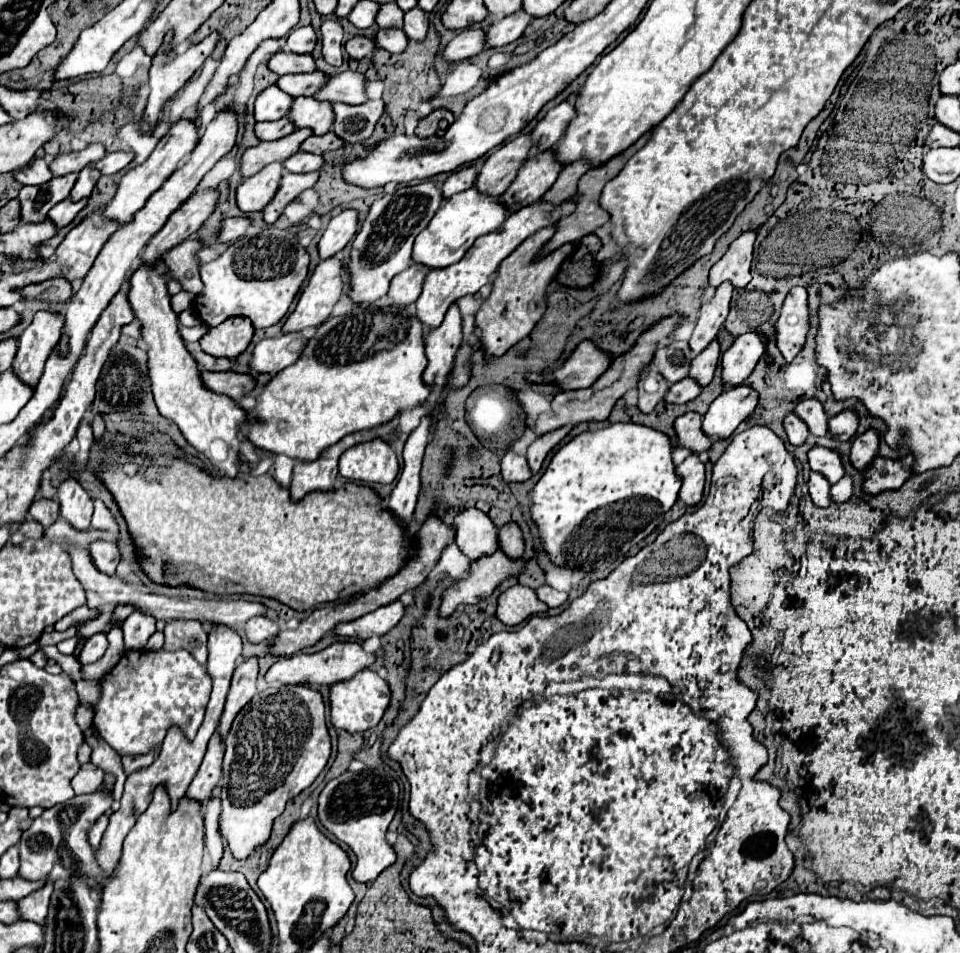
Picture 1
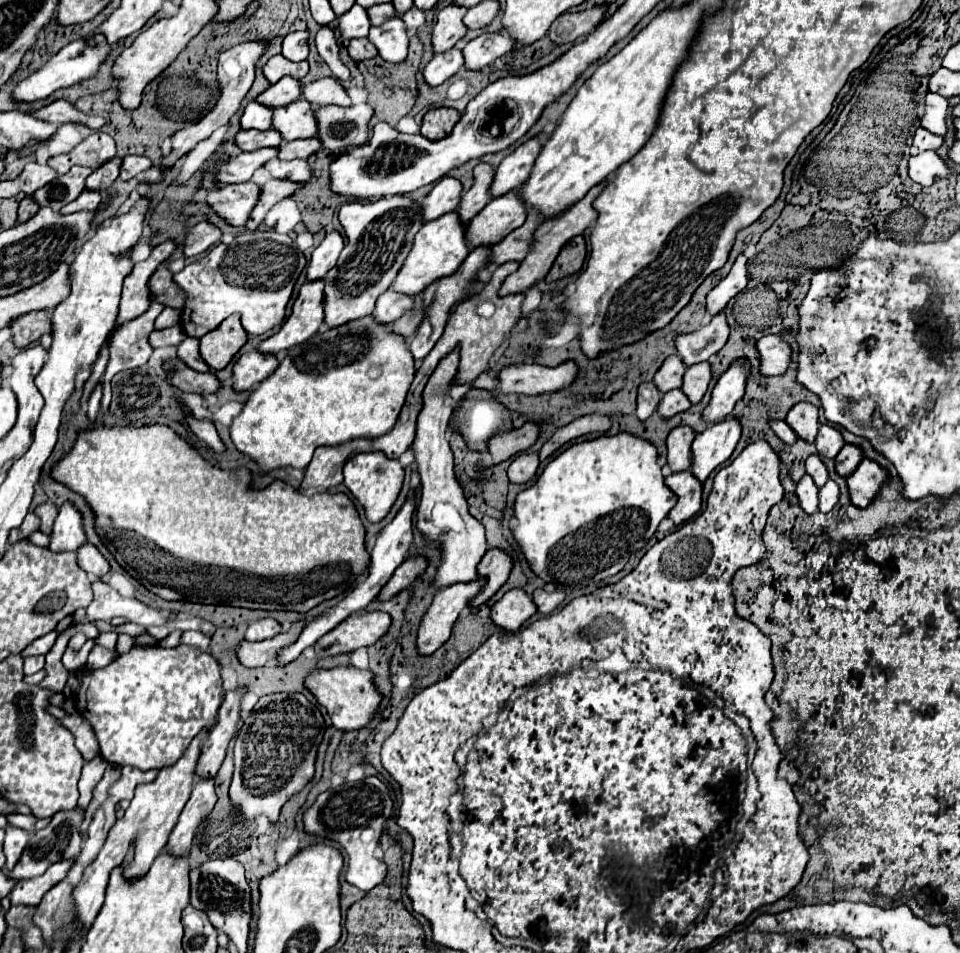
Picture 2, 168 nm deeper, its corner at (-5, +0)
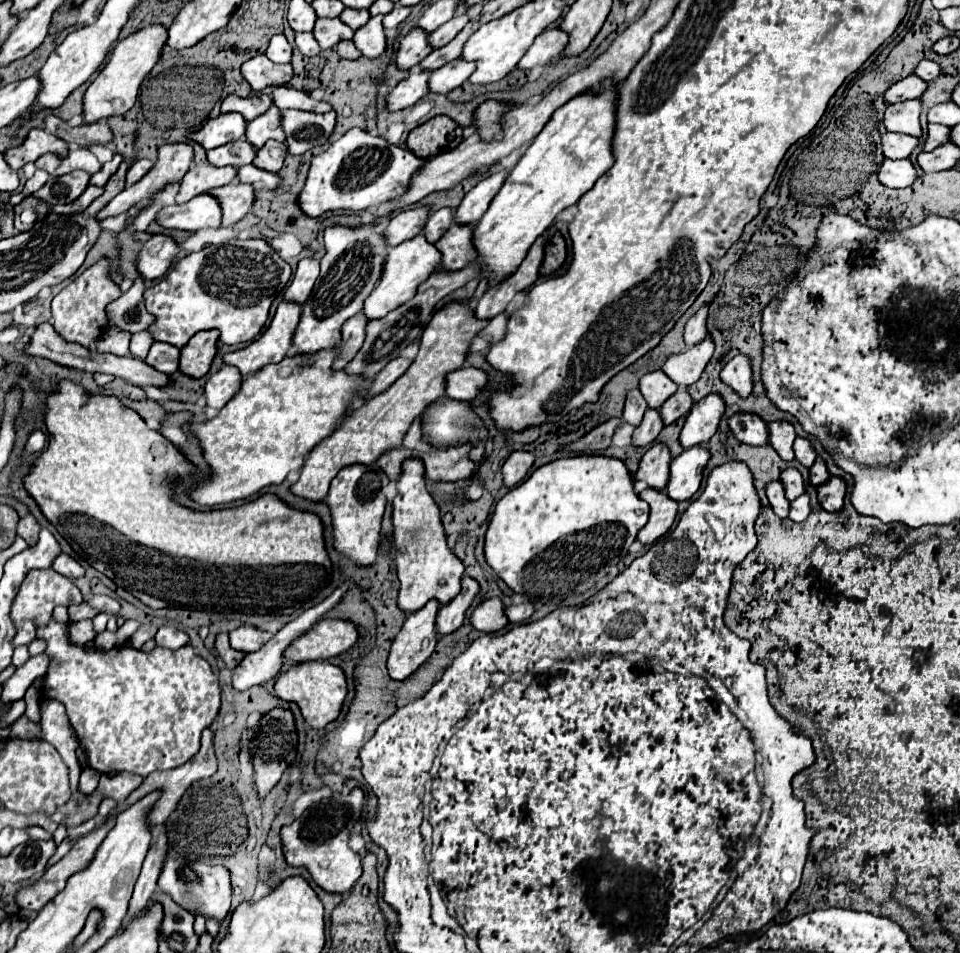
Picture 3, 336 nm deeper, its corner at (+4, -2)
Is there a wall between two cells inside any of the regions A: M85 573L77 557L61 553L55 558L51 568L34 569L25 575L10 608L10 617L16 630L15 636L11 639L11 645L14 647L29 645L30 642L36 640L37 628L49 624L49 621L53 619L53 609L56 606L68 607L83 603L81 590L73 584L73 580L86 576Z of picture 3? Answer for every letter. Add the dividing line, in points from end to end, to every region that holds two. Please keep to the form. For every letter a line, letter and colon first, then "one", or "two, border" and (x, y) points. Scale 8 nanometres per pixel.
A: two, border (51, 567), (62, 574), (73, 579)

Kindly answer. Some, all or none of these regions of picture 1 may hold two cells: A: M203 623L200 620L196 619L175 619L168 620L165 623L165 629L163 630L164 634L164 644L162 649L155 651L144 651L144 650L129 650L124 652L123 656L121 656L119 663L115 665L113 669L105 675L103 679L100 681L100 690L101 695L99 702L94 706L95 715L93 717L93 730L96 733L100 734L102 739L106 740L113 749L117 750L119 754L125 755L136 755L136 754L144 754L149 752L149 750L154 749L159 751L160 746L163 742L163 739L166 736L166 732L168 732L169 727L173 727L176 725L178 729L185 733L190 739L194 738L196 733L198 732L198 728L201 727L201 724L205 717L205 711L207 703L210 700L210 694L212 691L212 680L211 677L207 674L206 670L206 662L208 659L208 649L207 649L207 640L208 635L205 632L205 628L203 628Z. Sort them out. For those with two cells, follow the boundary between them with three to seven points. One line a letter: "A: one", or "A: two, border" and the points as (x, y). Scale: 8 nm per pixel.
A: two, border (162, 649), (175, 650), (185, 648), (199, 663), (205, 665)

